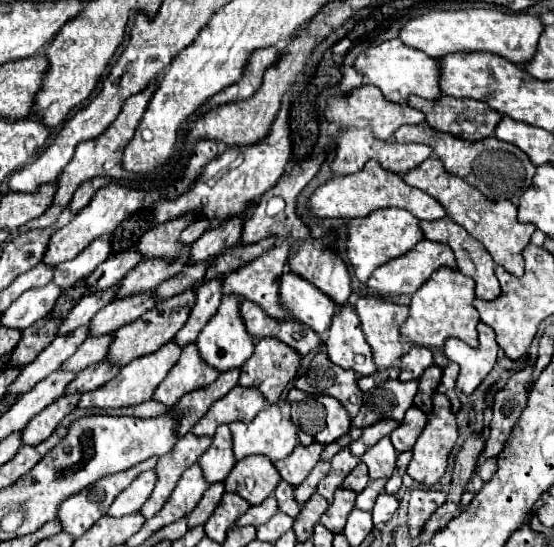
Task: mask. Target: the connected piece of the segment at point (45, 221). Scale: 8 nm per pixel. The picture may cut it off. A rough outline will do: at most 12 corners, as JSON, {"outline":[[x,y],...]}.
{"outline":[[157,81],[125,101],[103,135],[77,145],[51,207],[21,227],[47,227],[75,189],[97,175],[121,179],[131,141]]}

